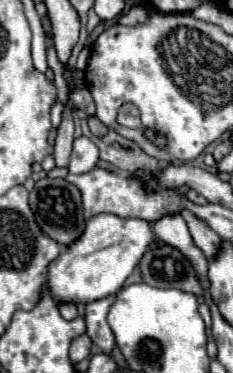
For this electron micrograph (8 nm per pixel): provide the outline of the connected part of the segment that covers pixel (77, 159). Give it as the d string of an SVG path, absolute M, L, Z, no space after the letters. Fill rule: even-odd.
M77 137L73 143L73 153L71 153L71 163L69 171L71 173L85 173L91 171L99 161L99 149L97 145L87 139L87 137Z

